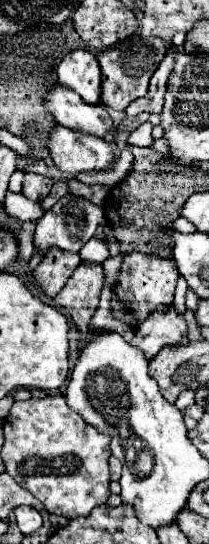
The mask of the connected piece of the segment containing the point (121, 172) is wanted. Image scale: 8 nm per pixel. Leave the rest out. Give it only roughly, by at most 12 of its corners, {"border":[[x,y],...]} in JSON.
{"border":[[123,150],[109,170],[79,173],[86,185],[115,186],[133,166],[131,152]]}

